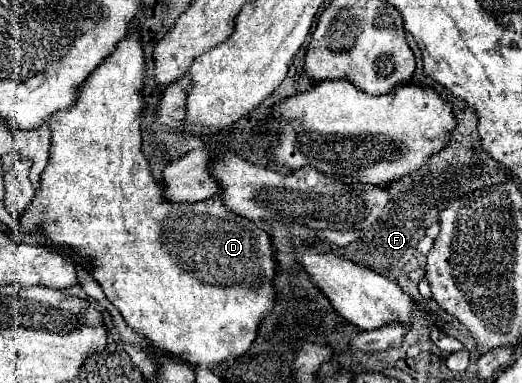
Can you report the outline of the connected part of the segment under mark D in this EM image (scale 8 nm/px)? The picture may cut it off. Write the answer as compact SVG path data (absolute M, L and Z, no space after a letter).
M131 30L129 36L125 40L121 40L113 52L113 56L109 56L101 66L97 66L93 70L93 74L87 78L87 82L83 84L83 88L79 90L77 102L75 106L71 106L69 110L61 110L57 114L51 116L49 120L49 128L51 128L51 158L47 168L41 174L41 188L37 190L27 214L21 218L21 224L27 232L35 232L41 230L43 236L47 236L53 244L57 246L67 246L71 248L75 254L79 254L83 260L89 262L91 266L91 276L101 284L107 300L119 310L119 314L123 316L123 320L139 334L143 334L145 338L149 338L159 350L165 350L169 354L179 356L181 360L189 362L189 364L217 364L223 362L227 358L235 358L245 354L253 340L257 338L257 326L261 324L261 320L271 314L273 310L273 300L275 300L275 286L273 286L273 278L275 278L275 260L273 260L273 246L269 240L269 234L259 228L253 220L247 220L235 212L231 212L229 208L225 208L225 204L221 202L221 198L209 198L203 202L169 202L163 196L163 186L159 182L155 182L155 178L149 172L149 164L141 152L141 110L143 110L143 74L145 74L145 58L143 58L143 44L139 40L139 32Z

